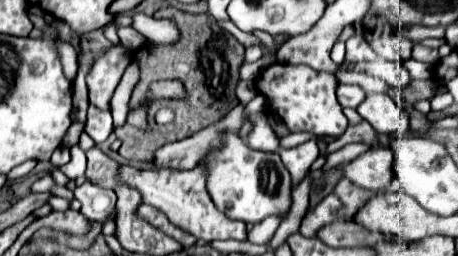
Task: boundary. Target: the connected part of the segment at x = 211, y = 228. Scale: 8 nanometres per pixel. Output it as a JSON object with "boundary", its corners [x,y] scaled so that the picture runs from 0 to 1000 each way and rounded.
{"boundary":[[[264,648],[264,703],[282,727],[303,734],[312,758],[317,797],[352,813],[378,875],[404,891],[434,938],[535,938],[535,867],[504,859],[465,797],[452,750],[452,656],[421,656],[421,664],[382,664],[382,656],[338,656],[338,664],[303,664],[290,648]]]}

